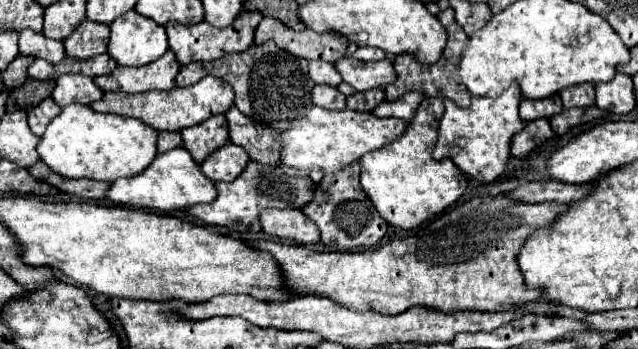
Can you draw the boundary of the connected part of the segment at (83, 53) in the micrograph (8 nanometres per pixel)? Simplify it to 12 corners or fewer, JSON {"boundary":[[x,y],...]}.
{"boundary":[[84,21],[64,41],[66,55],[106,53],[110,29]]}

